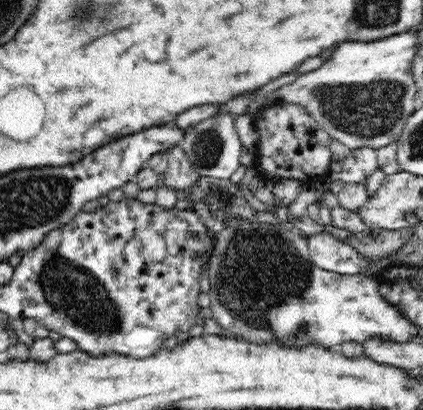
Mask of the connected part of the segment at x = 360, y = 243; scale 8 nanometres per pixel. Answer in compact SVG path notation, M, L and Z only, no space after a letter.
M371 228L360 234L352 233L348 243L352 247L356 247L356 250L360 251L362 255L378 260L398 250L404 244L404 240L402 240L399 229Z

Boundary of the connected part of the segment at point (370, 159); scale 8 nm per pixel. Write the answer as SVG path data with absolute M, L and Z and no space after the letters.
M371 148L350 150L348 158L340 164L330 164L328 180L342 180L348 184L366 184L372 172L378 169L376 151Z

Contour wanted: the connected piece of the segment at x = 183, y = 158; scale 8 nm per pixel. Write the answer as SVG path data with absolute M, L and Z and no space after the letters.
M180 143L168 147L165 153L168 157L168 164L163 172L164 178L161 183L178 190L179 194L181 194L195 183L199 174L190 164L186 151L184 151Z

